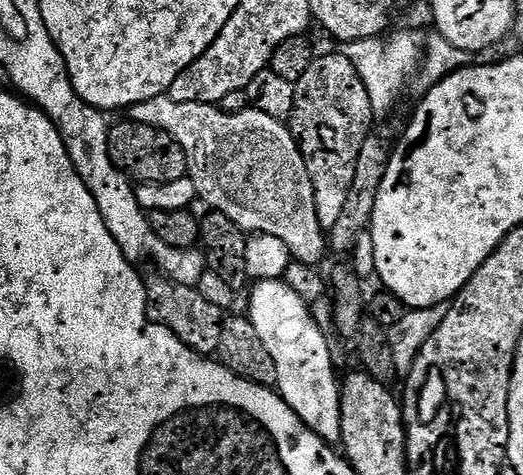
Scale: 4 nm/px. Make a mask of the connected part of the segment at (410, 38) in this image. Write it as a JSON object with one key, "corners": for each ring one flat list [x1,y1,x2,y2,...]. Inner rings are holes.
{"corners":[[407,29,404,33,394,33,388,37,344,41,341,45,345,59,349,59,353,67,357,67,357,75,361,75,365,91,369,91,369,99,376,114,389,112,402,99,403,92,410,85,419,84,423,91,432,89,450,73,456,73,458,69,472,64,472,54,453,47,453,43,446,41,438,31,423,34,419,29]]}

